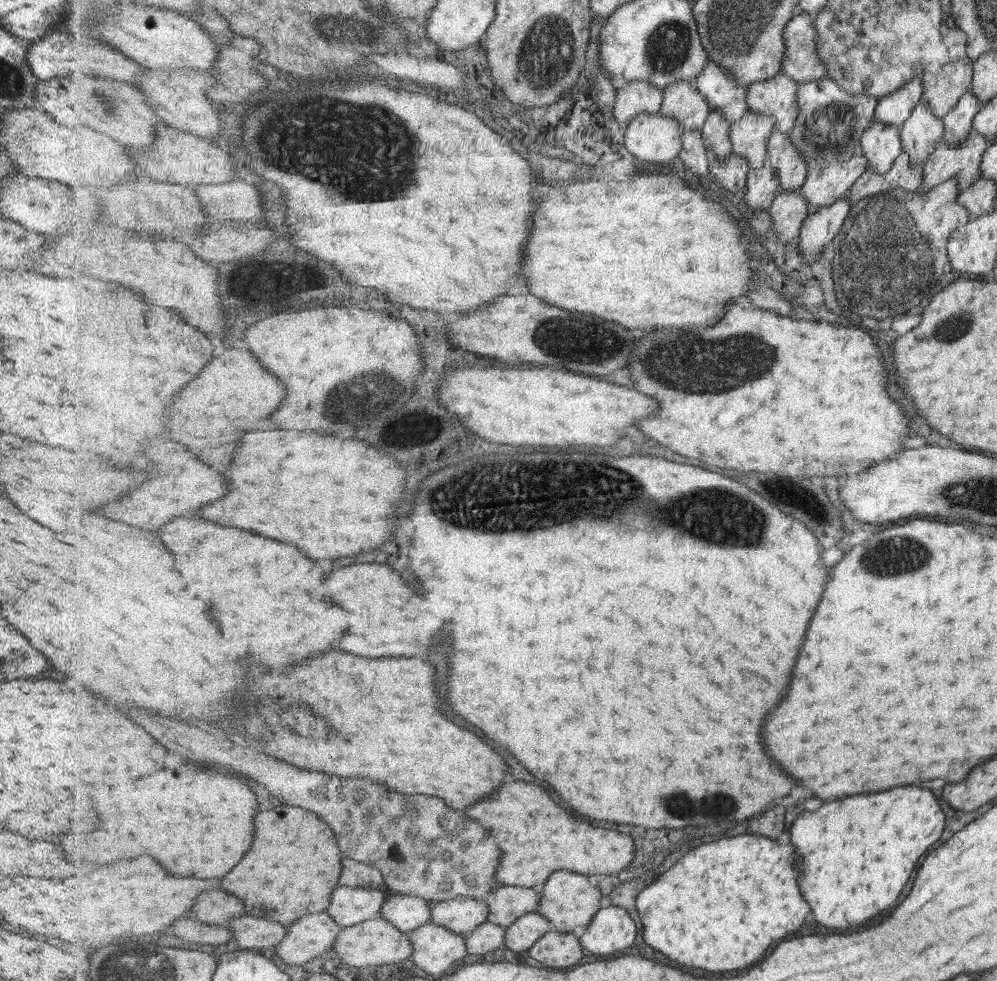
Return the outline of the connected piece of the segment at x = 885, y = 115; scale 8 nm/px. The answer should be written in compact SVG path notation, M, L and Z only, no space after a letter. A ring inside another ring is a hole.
M915 78L915 80L907 82L901 90L897 90L897 92L893 92L893 94L889 94L881 100L875 110L876 120L901 128L916 110L916 107L921 102L921 96L921 79Z

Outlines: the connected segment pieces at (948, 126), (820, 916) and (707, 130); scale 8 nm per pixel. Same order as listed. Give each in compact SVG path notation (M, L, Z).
M968 89L960 96L959 101L942 116L944 131L943 142L953 148L957 148L968 132L972 130L972 120L980 110L981 103L975 98L975 94Z
M917 786L893 788L869 796L851 796L825 804L819 808L819 814L817 810L803 812L791 828L791 842L801 856L801 890L805 890L805 898L809 898L809 904L813 906L815 920L827 928L839 928L845 932L861 928L885 910L893 908L901 898L905 884L909 884L909 878L917 868L917 860L941 836L943 826L945 816L937 806L935 796Z
M721 109L713 110L708 121L701 130L705 146L718 157L728 157L733 150L730 136L731 124L728 123L726 116Z

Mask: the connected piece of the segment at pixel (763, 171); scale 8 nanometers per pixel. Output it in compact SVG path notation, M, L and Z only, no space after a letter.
M771 166L751 169L748 174L748 188L745 193L745 204L754 210L766 213L775 197L782 191L778 172Z

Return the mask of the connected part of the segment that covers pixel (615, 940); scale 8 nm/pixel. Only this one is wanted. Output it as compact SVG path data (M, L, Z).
M602 908L580 938L582 946L593 954L615 954L633 946L637 922L625 908Z

